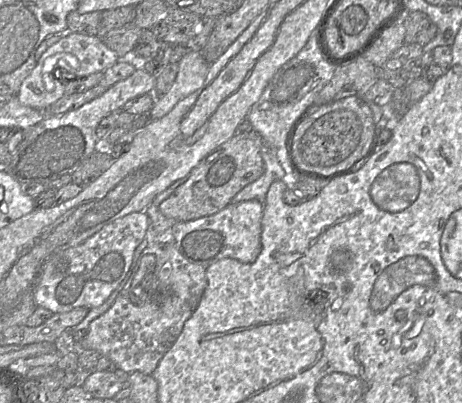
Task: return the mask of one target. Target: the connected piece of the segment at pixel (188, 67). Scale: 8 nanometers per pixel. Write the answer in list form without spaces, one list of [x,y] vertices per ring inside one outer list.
[[[199,52],[185,55],[178,63],[178,73],[170,90],[155,97],[150,117],[159,119],[165,116],[180,100],[199,89],[205,82],[209,67]]]

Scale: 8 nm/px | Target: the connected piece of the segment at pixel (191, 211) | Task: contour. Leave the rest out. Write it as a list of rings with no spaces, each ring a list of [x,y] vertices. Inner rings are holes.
[[[254,130],[236,133],[191,170],[184,183],[160,204],[161,213],[176,222],[183,222],[219,212],[240,190],[264,173],[263,145],[261,136]]]

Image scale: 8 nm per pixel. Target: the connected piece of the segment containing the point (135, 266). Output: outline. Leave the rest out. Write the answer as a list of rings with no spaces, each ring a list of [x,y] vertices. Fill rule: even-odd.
[[[172,242],[149,245],[138,261],[132,260],[123,290],[111,307],[95,318],[80,342],[81,349],[92,349],[109,358],[125,373],[140,371],[152,374],[164,354],[180,335],[185,322],[193,314],[207,286],[206,268],[185,258]]]

